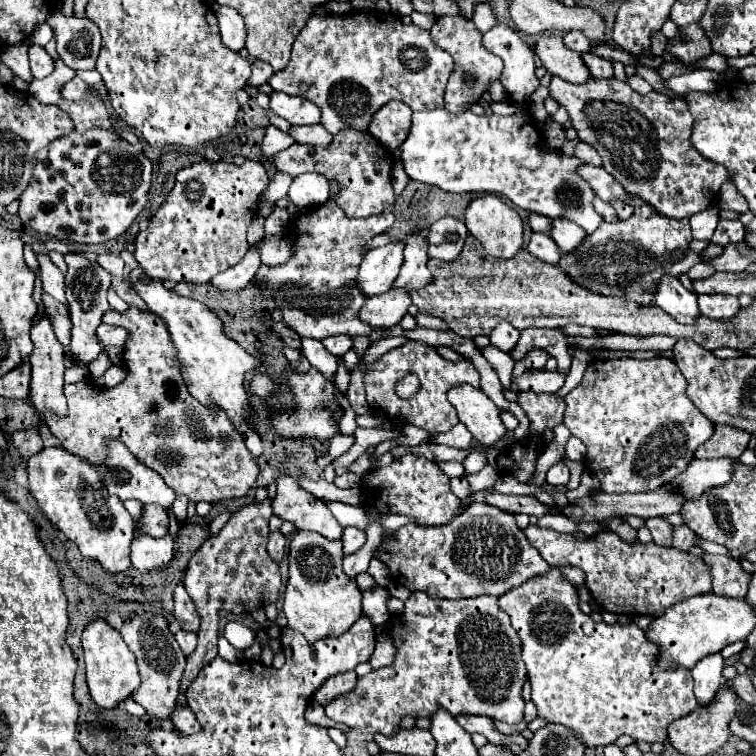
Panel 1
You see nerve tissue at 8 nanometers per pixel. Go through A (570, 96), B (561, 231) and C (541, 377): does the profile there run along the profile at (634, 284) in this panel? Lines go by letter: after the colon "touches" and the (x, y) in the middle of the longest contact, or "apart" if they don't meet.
A: touches (666, 216)
B: touches (576, 248)
C: apart

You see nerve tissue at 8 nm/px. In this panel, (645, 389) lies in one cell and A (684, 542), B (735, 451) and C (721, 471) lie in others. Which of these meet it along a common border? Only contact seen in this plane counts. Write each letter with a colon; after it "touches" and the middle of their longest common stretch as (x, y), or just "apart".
A: apart
B: touches (705, 441)
C: touches (681, 472)

